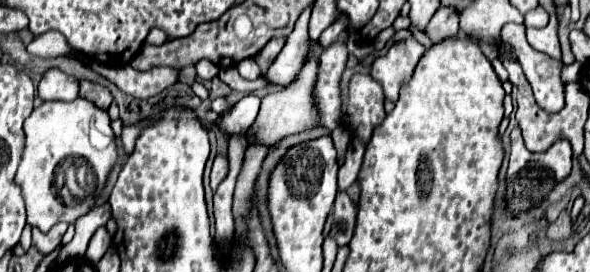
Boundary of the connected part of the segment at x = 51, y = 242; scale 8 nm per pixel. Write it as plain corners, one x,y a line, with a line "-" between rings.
59,223
55,225
51,231
47,233
41,233
39,229
33,227
33,243
37,245
37,249
43,253
43,255
49,255
51,251
55,251
61,243
61,237
63,233
67,231
67,223

